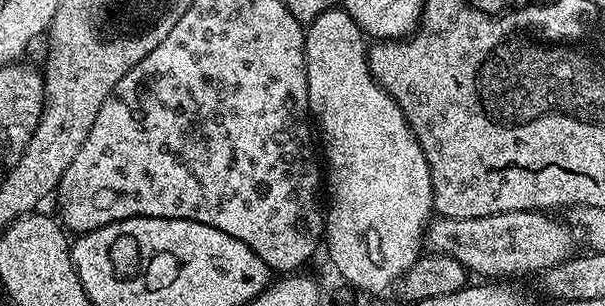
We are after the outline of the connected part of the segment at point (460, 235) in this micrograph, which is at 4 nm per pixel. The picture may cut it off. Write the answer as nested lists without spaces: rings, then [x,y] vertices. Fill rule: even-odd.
[[[514,210],[480,218],[436,217],[427,223],[425,246],[430,253],[453,256],[472,275],[507,280],[510,274],[538,275],[572,257],[575,234],[555,216],[537,210]]]

